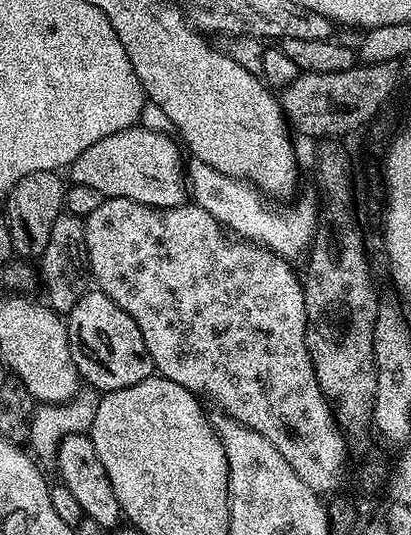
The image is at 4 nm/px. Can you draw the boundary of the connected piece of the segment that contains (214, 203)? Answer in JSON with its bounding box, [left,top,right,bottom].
[188,161,319,261]

